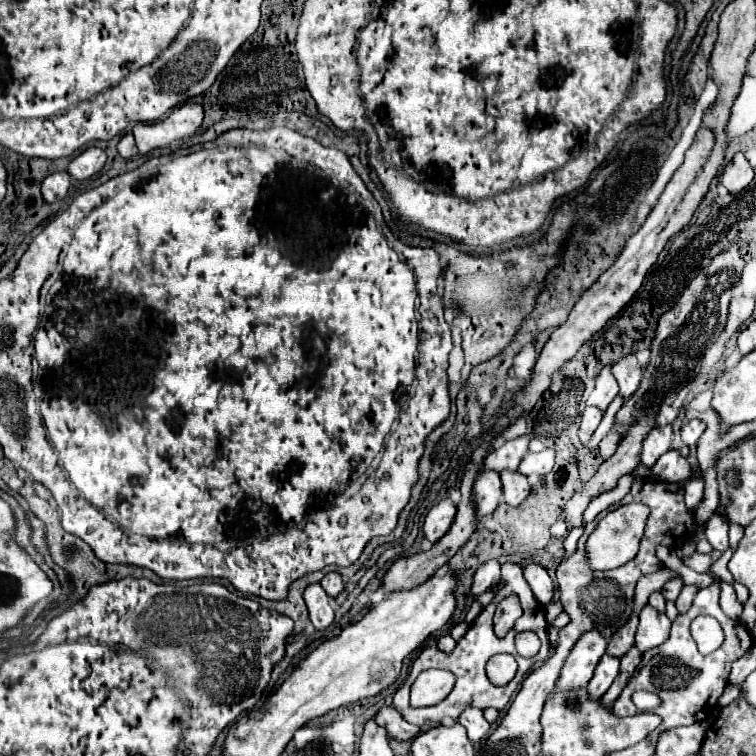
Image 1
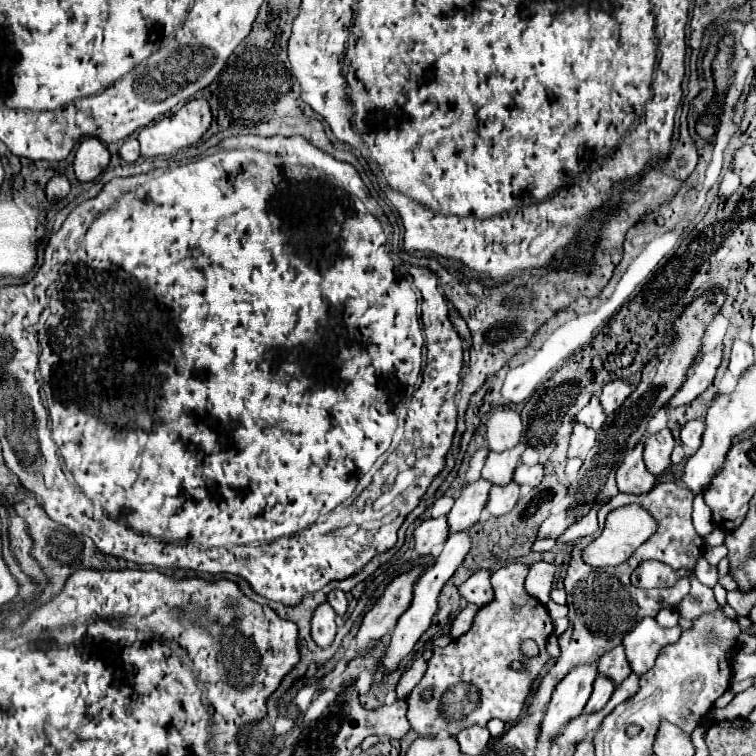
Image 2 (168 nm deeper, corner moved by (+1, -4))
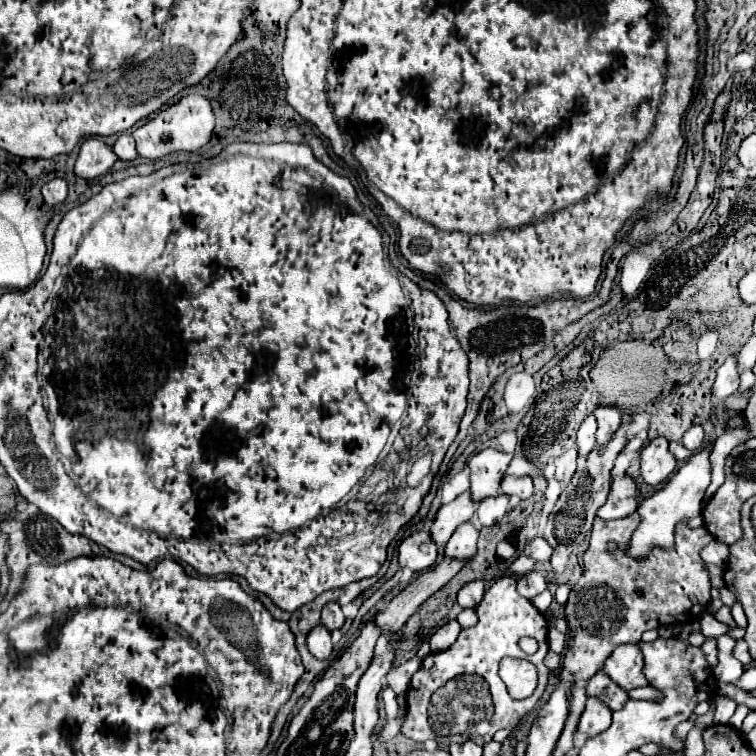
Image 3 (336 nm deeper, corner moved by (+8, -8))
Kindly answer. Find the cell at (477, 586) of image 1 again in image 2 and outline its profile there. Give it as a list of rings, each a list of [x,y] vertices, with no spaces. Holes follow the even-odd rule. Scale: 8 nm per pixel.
[[[477,570],[473,576],[469,576],[461,586],[459,592],[467,602],[473,602],[477,606],[485,606],[493,600],[493,588],[491,588],[491,572],[489,570]]]

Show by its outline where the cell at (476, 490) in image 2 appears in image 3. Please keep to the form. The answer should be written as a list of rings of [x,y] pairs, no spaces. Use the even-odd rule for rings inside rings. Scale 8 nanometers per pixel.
[[[468,492],[460,494],[456,500],[452,500],[450,504],[444,504],[434,518],[434,524],[430,528],[430,536],[438,546],[444,546],[448,542],[448,538],[452,536],[454,528],[458,528],[460,524],[468,522],[474,514],[474,504]]]

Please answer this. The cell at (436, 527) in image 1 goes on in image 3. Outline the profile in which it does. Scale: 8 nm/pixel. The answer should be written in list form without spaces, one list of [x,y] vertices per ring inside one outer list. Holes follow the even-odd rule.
[[[428,530],[410,534],[406,540],[402,540],[398,548],[400,568],[410,568],[414,574],[430,570],[430,566],[436,562],[436,556],[438,556],[438,548],[432,542]]]

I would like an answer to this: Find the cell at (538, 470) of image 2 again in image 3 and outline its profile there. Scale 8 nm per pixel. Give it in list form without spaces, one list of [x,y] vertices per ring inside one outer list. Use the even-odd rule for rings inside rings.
[[[504,476],[502,478],[502,486],[500,486],[502,494],[508,496],[518,496],[520,500],[526,500],[532,496],[532,478],[530,476]]]

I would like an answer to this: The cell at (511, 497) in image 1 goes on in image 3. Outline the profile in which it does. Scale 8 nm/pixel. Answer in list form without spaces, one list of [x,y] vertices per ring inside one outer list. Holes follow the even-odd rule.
[[[506,494],[482,500],[480,506],[478,506],[480,524],[482,526],[492,526],[492,524],[500,522],[504,518],[504,514],[506,514],[506,508],[508,508],[508,496]]]

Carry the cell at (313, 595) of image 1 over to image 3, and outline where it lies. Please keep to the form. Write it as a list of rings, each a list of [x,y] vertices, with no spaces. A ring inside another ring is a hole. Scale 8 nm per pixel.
[[[316,626],[308,634],[308,650],[318,660],[330,658],[330,654],[332,654],[332,642],[330,642],[330,632],[324,626]]]

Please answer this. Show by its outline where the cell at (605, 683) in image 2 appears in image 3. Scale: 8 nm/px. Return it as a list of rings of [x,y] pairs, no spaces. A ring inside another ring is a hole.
[[[588,698],[586,710],[582,712],[582,718],[578,724],[578,732],[592,738],[604,732],[610,726],[610,722],[612,722],[612,710],[606,710],[602,702],[594,702],[594,698]]]

